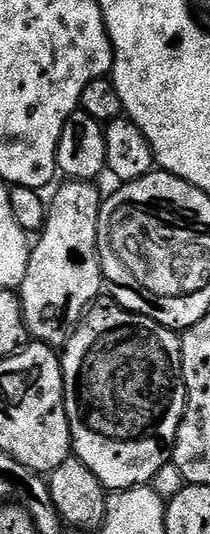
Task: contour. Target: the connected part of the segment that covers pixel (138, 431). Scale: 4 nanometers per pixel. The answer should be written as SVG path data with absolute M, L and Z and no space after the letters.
M96 304L87 311L79 327L75 330L75 335L68 340L67 345L62 347L61 361L63 364L63 403L65 412L69 416L69 428L71 429L71 449L74 457L79 458L101 480L104 488L111 492L121 490L131 490L135 486L148 485L158 474L158 470L169 462L173 454L175 437L179 431L179 425L185 412L187 403L187 390L183 386L183 373L181 372L181 338L174 330L167 326L157 324L140 314L134 314L128 310L123 310L114 304Z

